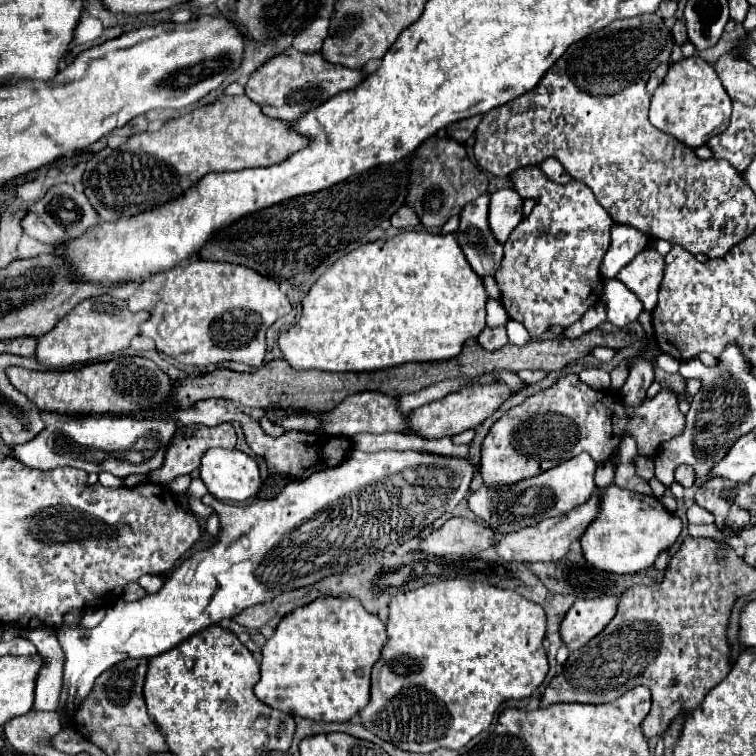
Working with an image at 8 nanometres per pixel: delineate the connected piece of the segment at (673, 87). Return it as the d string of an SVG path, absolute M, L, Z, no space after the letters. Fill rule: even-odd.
M688 57L678 63L672 63L662 85L652 95L650 105L650 123L680 139L688 147L700 147L706 145L706 141L718 133L722 133L728 127L730 121L730 97L716 73L716 69L700 59L700 57Z

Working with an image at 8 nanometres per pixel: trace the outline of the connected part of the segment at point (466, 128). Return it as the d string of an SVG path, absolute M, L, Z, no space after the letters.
M474 115L474 117L462 119L462 121L458 121L458 123L454 123L454 125L448 127L448 135L450 135L452 139L464 143L468 137L472 137L472 133L474 133L474 129L478 127L480 119L482 119L480 115Z

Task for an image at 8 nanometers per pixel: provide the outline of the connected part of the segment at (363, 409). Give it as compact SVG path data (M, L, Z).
M356 393L346 397L332 413L322 415L324 429L330 435L356 435L356 433L386 433L386 431L402 431L404 415L396 409L396 401L382 393Z

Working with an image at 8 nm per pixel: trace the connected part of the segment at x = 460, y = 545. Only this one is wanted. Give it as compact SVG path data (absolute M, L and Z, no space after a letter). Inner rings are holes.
M452 517L440 529L434 529L428 537L420 539L414 549L422 549L432 555L478 555L490 547L492 535L494 531L486 525Z

